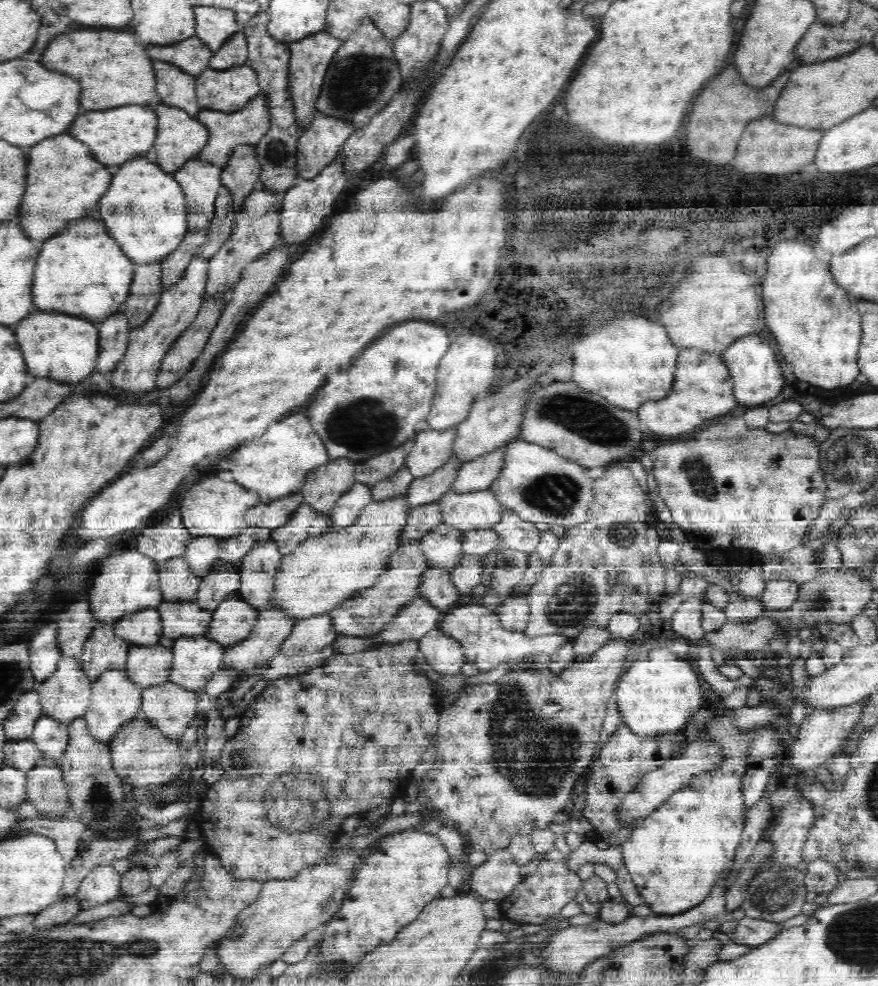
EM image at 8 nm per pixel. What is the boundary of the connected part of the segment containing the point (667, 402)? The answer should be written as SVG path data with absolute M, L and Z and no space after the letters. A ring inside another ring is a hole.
M696 350L682 352L675 369L676 382L668 398L660 402L646 402L637 410L639 419L658 436L682 436L698 431L700 426L731 417L739 405L733 395L732 377L726 363L713 354L700 354Z

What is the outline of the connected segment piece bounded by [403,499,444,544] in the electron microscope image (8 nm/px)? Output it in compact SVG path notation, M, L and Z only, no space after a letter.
M442 499L415 506L403 532L403 544L412 542L412 539L421 539L425 534L428 534L428 531L442 523L444 523Z

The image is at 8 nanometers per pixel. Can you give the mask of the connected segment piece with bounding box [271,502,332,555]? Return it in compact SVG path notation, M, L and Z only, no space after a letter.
M302 503L292 518L279 529L272 529L271 538L280 546L284 555L292 554L308 539L328 532L332 517L328 513L314 510L308 503Z

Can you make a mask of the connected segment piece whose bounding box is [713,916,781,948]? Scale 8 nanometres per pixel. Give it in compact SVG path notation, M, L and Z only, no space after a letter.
M745 916L739 920L739 923L731 931L723 931L718 928L713 934L713 939L720 946L726 944L745 944L753 948L766 942L780 930L781 928L777 923Z

